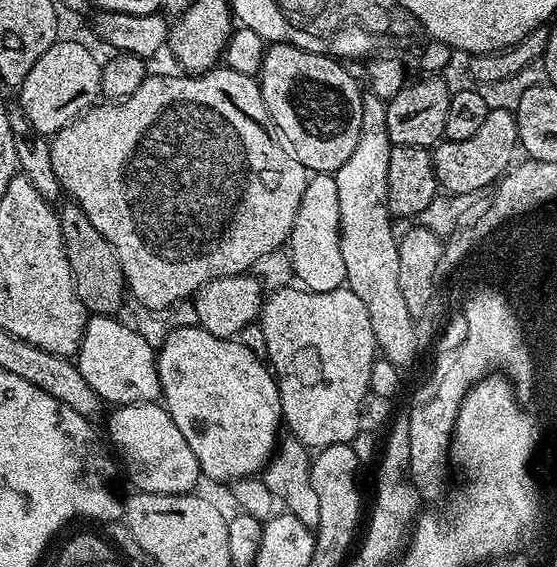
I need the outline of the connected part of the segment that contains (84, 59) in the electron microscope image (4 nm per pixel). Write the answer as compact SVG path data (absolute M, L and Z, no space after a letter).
M64 37L50 45L18 88L18 102L30 125L38 133L51 137L84 114L101 98L101 66L101 60L96 60L95 53L84 43Z

